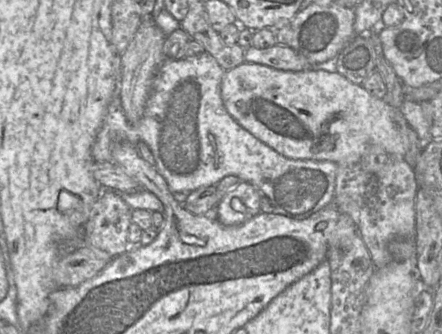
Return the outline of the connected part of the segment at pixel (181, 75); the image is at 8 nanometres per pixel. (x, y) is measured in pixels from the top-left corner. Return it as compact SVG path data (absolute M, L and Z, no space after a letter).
M203 52L200 55L182 58L180 60L165 59L160 65L155 79L153 81L152 90L146 102L145 111L143 117L136 123L130 123L124 113L121 105L120 91L121 81L117 81L112 99L107 107L106 115L103 124L98 131L96 140L92 146L91 154L95 162L111 162L112 160L112 148L117 142L129 142L136 145L139 142L145 143L155 158L155 167L159 174L161 174L166 180L170 191L174 194L177 192L190 193L200 187L217 185L224 177L234 175L240 179L241 182L248 182L258 188L262 195L267 196L274 207L276 208L276 214L281 214L293 219L304 219L312 215L313 213L321 210L327 205L333 203L335 186L336 186L336 174L338 170L338 164L333 161L317 161L309 159L291 159L284 157L267 144L257 139L253 134L243 128L226 110L222 97L221 97L221 82L224 76L225 70L218 64L216 59L207 52Z

